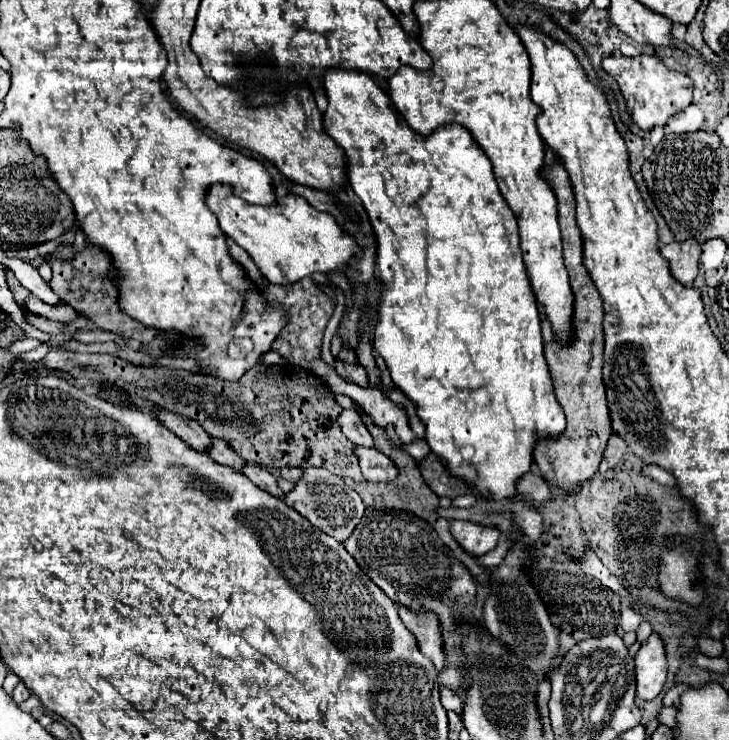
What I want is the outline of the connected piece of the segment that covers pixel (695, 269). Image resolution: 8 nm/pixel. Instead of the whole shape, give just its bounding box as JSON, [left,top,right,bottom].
[661,239,701,285]

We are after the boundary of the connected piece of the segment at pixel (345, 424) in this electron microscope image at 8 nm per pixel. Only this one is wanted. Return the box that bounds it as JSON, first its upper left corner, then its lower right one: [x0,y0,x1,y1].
[337,411,373,447]

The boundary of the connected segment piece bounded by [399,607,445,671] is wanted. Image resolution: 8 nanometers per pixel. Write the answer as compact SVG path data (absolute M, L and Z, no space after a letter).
M399 607L399 615L405 627L415 635L419 651L433 661L437 671L441 671L445 665L445 653L443 653L443 641L441 641L441 629L439 629L437 617L417 615L407 607Z

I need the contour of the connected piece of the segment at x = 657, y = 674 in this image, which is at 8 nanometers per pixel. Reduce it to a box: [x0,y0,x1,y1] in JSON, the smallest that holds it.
[635,633,667,701]

